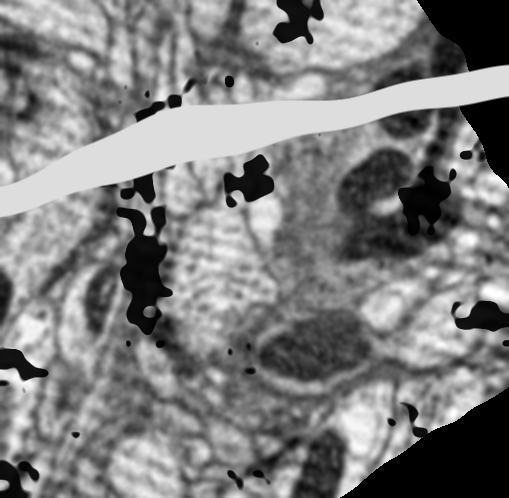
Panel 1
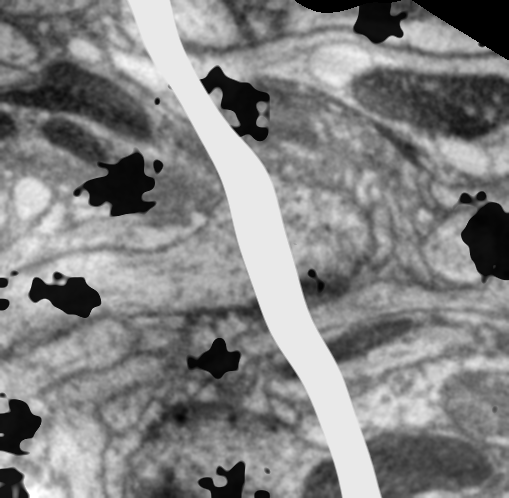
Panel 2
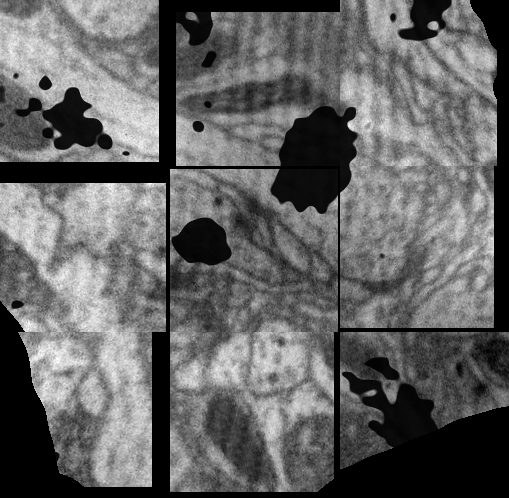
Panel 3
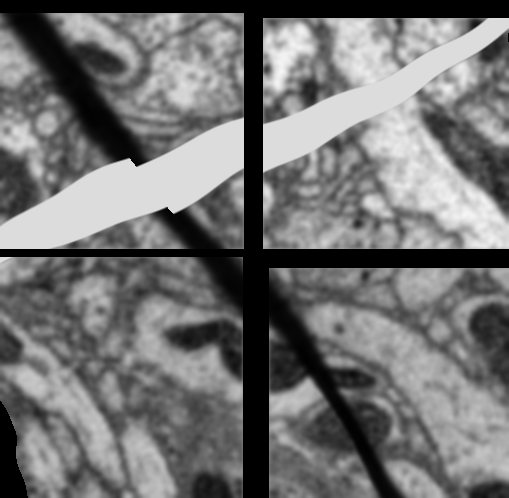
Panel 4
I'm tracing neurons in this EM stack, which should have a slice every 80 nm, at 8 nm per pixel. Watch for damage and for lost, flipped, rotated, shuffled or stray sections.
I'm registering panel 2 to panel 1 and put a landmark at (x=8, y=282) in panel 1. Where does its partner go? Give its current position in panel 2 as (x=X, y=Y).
(x=313, y=470)

